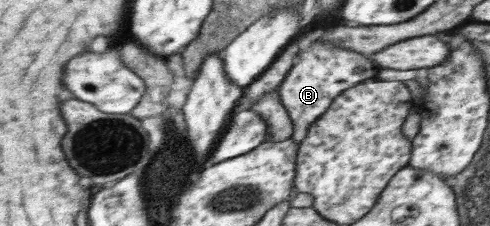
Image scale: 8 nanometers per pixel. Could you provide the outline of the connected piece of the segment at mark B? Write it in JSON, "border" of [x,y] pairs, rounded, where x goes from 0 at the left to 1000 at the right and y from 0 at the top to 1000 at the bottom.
{"border":[[[647,177],[614,217],[600,261],[565,403],[573,412],[573,447],[582,447],[582,482],[596,535],[594,611],[606,633],[629,597],[631,553],[667,487],[684,429],[743,354],[767,350],[773,323],[745,243]]]}

